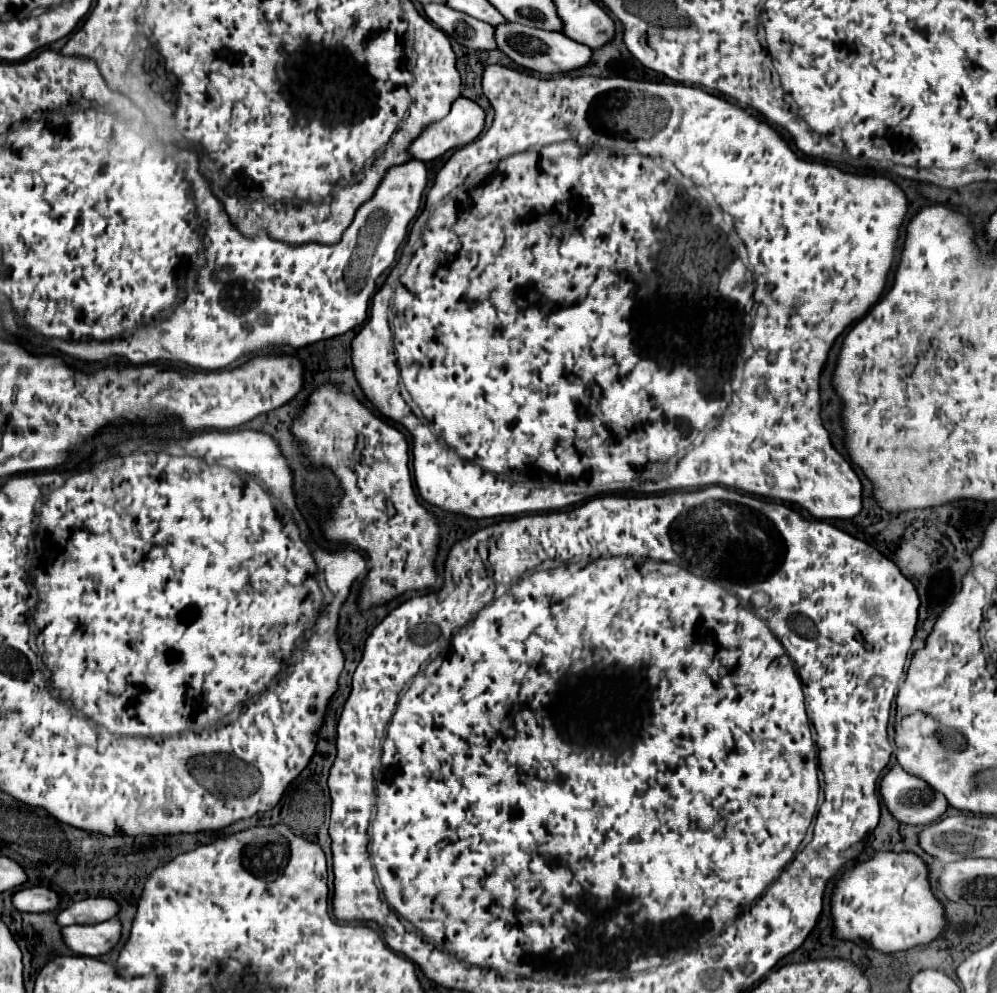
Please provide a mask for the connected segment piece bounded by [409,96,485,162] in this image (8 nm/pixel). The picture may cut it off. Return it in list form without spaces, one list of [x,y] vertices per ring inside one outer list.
[[[457,98],[451,106],[449,116],[431,124],[411,146],[411,156],[423,162],[429,162],[447,150],[461,148],[473,142],[485,126],[485,110],[469,100]]]

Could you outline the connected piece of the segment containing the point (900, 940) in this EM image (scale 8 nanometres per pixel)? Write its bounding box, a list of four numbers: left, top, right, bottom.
[831,850,947,954]

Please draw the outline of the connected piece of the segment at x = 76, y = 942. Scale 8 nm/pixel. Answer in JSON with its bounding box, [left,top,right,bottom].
[63,918,121,956]

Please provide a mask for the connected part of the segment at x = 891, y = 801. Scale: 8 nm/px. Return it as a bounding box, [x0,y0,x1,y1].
[879,764,949,826]

